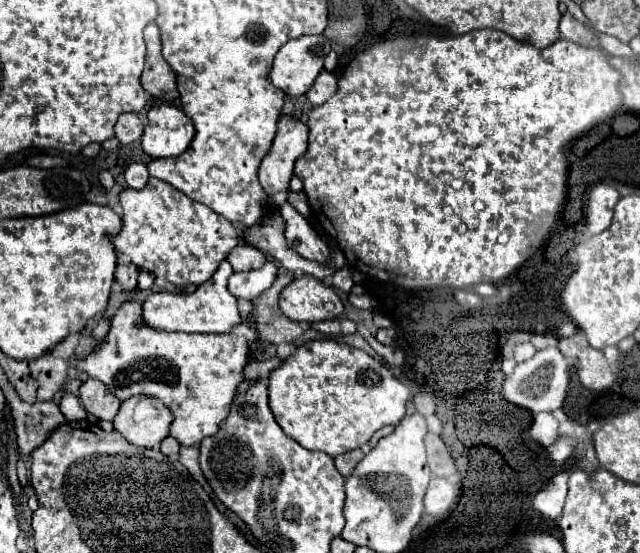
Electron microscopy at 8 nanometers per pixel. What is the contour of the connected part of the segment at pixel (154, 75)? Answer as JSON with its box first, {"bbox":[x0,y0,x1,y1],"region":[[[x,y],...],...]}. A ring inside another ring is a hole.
{"bbox":[142,22,178,100],"region":[[[152,22],[144,30],[144,40],[148,46],[146,52],[146,66],[142,72],[142,86],[148,94],[154,98],[162,100],[176,100],[178,90],[176,90],[176,74],[168,66],[168,62],[162,56],[162,46],[160,46],[160,32],[158,26]]]}

